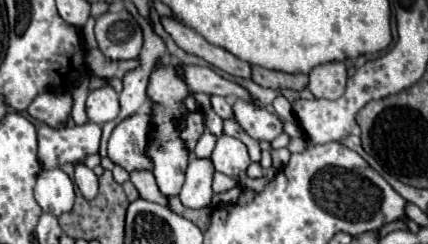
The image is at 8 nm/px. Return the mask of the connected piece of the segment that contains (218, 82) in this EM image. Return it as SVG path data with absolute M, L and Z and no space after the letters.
M181 66L179 74L185 78L185 82L189 84L189 88L193 92L205 92L209 96L217 94L217 96L225 96L225 98L241 98L241 100L251 100L251 102L259 104L257 100L251 98L249 90L245 90L243 86L239 86L233 80L227 80L227 78L219 76L211 68L203 68L203 66Z

